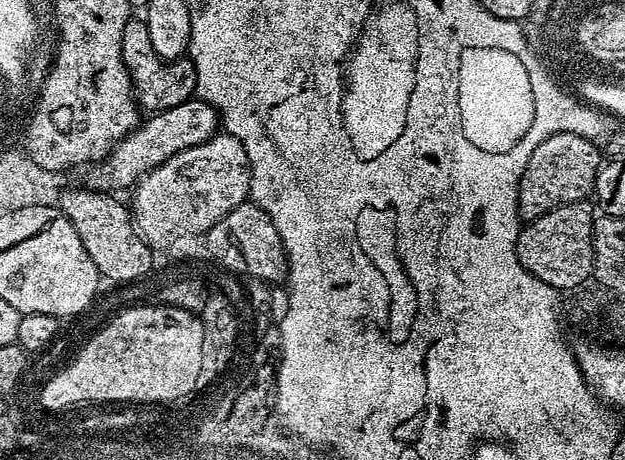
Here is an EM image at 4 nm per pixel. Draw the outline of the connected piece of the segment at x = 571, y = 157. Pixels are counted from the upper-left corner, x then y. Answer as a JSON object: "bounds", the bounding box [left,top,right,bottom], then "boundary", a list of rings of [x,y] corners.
{"bounds":[518,133,604,222],"boundary":[[[557,133],[532,151],[528,169],[518,180],[518,215],[523,222],[535,221],[540,215],[564,203],[587,200],[594,192],[598,168],[604,163],[603,154],[593,140],[579,133]]]}

